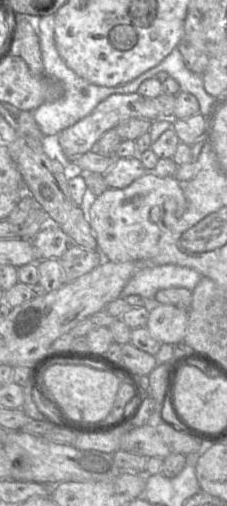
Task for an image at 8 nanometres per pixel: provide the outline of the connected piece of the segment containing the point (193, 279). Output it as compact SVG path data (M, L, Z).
M161 265L155 267L147 267L138 271L126 284L122 291L121 297L130 295L139 295L145 298L149 304L153 303L153 299L159 290L180 287L192 291L202 276L195 270L178 265Z

